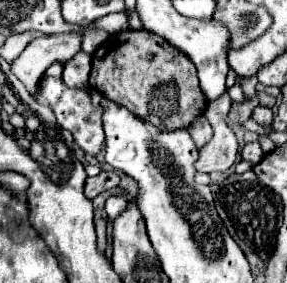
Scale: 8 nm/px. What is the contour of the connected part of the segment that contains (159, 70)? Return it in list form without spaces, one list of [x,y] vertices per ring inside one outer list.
[[[127,29],[123,33],[111,35],[93,53],[93,67],[91,67],[91,75],[89,75],[89,85],[93,89],[97,89],[101,95],[105,95],[107,99],[127,107],[135,117],[139,117],[147,123],[155,123],[155,127],[167,129],[167,131],[189,127],[191,121],[195,117],[203,115],[203,111],[207,107],[207,99],[205,99],[203,91],[199,89],[197,71],[195,71],[195,65],[191,63],[191,59],[185,53],[181,53],[179,49],[175,49],[169,41],[165,41],[163,37],[149,33],[149,31]]]

